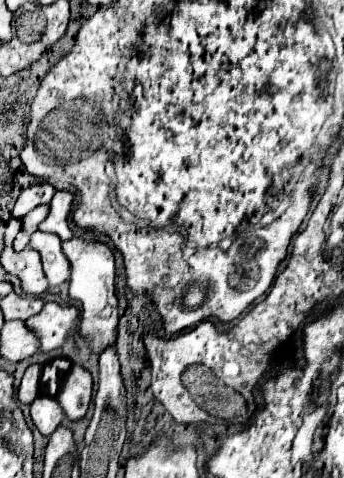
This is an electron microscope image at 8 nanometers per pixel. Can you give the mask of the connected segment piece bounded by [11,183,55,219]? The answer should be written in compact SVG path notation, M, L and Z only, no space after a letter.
M37 183L37 185L31 185L31 187L23 189L21 195L15 201L15 207L13 207L11 215L15 219L21 219L23 215L27 215L27 211L31 211L39 205L47 205L51 201L53 193L55 193L55 189L49 183Z

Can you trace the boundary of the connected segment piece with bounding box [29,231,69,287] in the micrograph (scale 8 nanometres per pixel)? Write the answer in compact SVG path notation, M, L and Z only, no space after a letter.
M35 231L31 235L29 247L39 251L43 273L45 273L51 287L59 287L61 283L67 281L69 267L67 267L65 255L61 251L61 239L57 239L57 235Z

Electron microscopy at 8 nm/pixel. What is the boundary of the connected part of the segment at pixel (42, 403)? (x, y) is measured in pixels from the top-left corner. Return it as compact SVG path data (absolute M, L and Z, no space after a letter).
M39 397L31 403L31 421L43 435L51 435L64 421L65 414L55 399Z

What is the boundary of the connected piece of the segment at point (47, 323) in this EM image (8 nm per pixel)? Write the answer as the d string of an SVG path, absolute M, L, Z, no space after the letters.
M45 303L41 313L25 321L25 327L37 335L39 351L49 353L63 345L75 319L77 319L75 307L61 307L57 303Z

